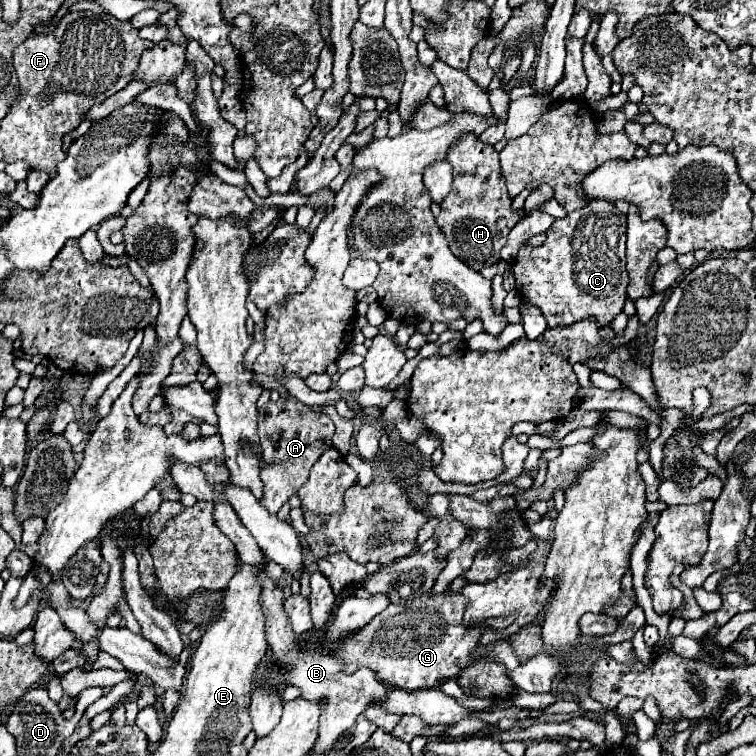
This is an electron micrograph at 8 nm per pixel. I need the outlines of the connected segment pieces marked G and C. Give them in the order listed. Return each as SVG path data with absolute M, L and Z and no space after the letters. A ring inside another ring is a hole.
M459 593L421 597L405 605L389 605L379 613L365 629L347 637L339 647L337 655L345 659L347 673L365 665L377 673L377 679L393 689L431 689L439 687L453 673L461 673L471 661L479 657L493 657L513 671L521 661L513 653L507 641L495 641L483 649L477 649L477 629L463 627L463 611L467 601ZM477 649L477 651L475 651Z
M591 201L567 217L555 219L553 225L545 231L547 239L543 245L529 247L527 241L521 245L513 261L517 291L541 309L549 327L571 325L583 317L595 317L601 325L609 325L613 317L621 313L629 285L625 269L625 225L625 215L621 215L613 203Z

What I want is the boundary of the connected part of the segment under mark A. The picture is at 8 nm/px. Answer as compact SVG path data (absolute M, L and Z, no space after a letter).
M279 399L277 403L269 401L259 409L259 445L261 455L269 463L269 469L261 471L263 481L263 497L261 505L275 515L291 495L295 495L301 485L309 479L309 469L321 457L325 449L329 449L331 439L335 435L335 425L329 415L319 413L307 405L301 405L297 399Z

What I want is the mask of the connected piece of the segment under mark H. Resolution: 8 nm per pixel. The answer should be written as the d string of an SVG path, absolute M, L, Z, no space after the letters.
M465 133L449 147L447 159L453 165L453 189L441 203L437 225L447 237L451 251L471 269L481 271L501 259L499 251L507 241L507 233L519 221L523 211L511 209L513 199L509 197L505 179L501 177L499 151L493 145L479 141L473 133Z

